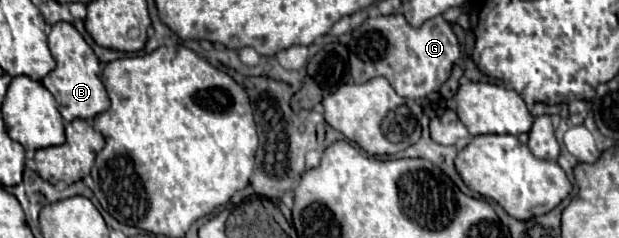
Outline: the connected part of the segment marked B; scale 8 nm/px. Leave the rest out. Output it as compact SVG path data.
M57 22L49 32L49 50L57 62L55 70L51 70L41 82L43 86L55 96L59 104L59 112L65 118L65 122L71 122L75 118L95 118L97 114L109 110L111 102L107 96L107 90L101 82L101 66L93 52L93 48L83 40L83 36L69 24L69 22Z

